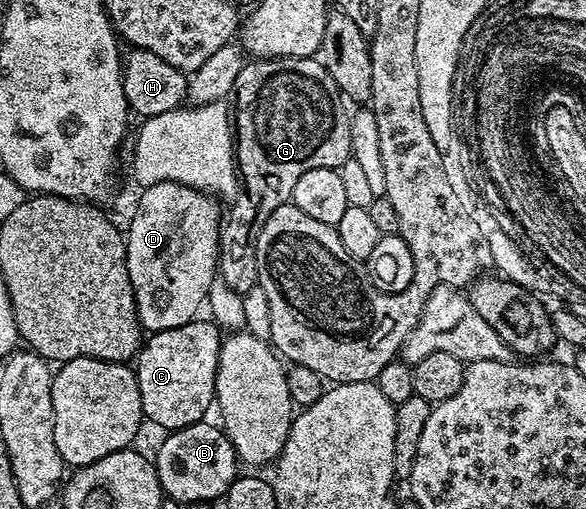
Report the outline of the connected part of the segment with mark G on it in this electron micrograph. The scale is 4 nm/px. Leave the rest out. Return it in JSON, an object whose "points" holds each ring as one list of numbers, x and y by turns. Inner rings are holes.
{"points":[[312,56,250,59,235,78,231,100,235,105,235,167,241,189,221,225,217,271,233,292,244,294,258,285,257,239,263,222,279,206,292,201,295,182,307,170,340,170,343,162,351,159,350,113,345,112,335,78]]}

